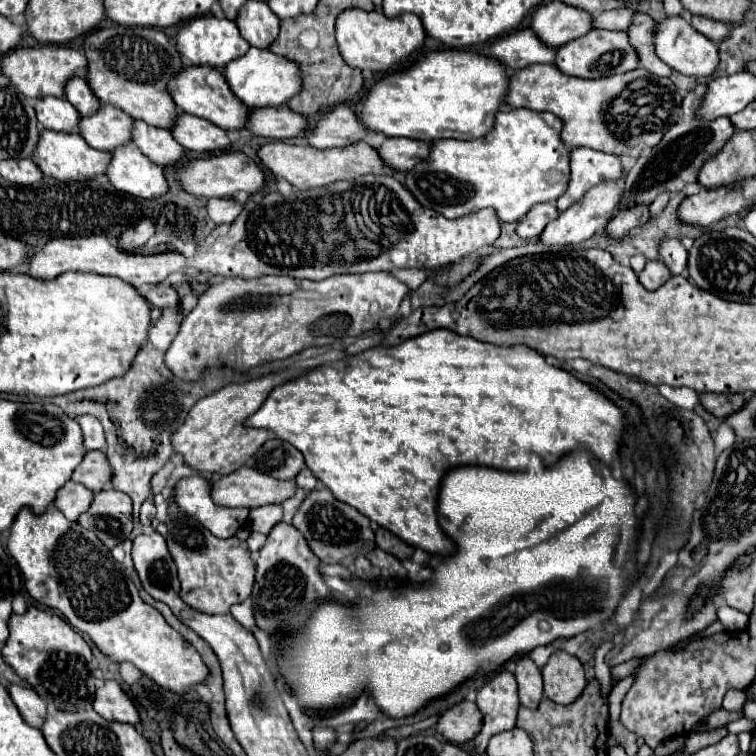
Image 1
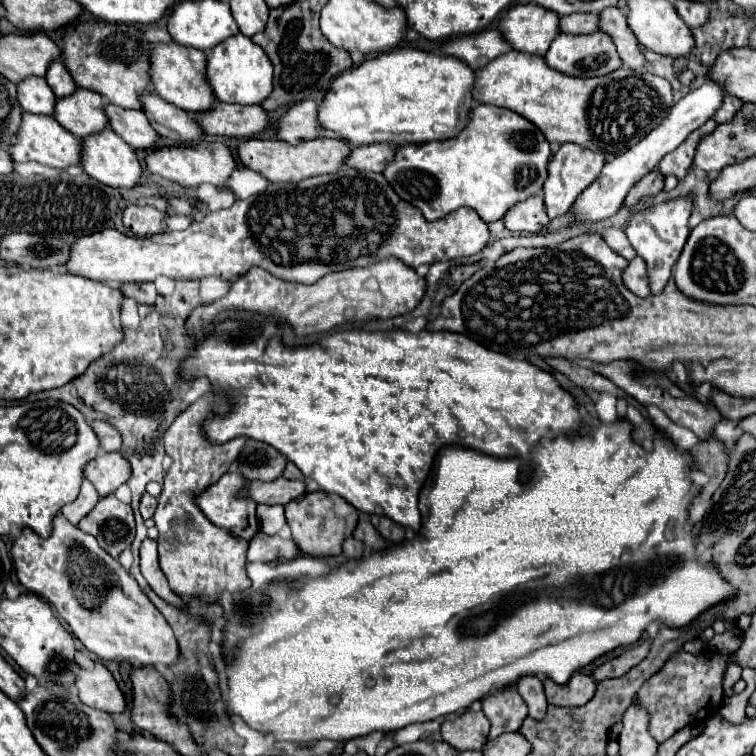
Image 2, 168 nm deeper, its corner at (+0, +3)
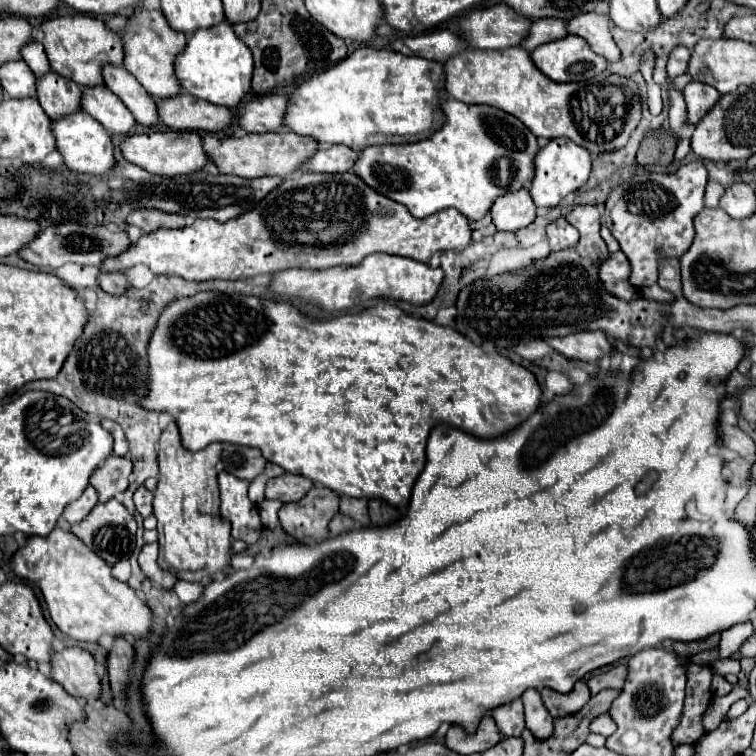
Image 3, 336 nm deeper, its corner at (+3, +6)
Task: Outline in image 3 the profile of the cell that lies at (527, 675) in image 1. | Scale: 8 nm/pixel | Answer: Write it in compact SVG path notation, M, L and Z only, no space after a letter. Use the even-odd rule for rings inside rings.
M528 689L522 693L522 701L524 701L524 713L526 713L526 727L538 739L550 737L552 729L554 729L554 725L552 725L554 719L550 717L550 713L546 713L540 693L536 689Z

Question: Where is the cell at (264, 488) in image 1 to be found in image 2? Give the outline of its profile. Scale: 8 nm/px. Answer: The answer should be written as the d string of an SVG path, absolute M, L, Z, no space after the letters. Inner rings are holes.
M257 480L249 484L249 494L257 504L287 504L305 494L305 480Z

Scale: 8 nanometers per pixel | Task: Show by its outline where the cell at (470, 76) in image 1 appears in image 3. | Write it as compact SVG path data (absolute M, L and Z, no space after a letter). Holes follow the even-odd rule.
M362 47L356 49L352 55L348 55L344 61L340 61L338 65L330 67L328 71L306 79L290 95L290 105L284 123L290 131L308 135L320 143L340 143L358 151L370 145L384 143L416 143L434 135L435 129L442 126L445 120L441 111L436 112L442 87L444 87L442 63L424 57L408 57L392 49Z

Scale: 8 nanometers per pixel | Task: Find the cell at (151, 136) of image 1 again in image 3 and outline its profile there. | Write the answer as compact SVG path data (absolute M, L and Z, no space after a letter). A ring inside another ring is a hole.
M84 87L82 109L114 135L130 135L136 127L132 113L106 87Z

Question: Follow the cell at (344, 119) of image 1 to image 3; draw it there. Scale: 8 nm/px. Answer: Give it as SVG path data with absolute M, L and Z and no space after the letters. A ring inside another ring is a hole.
M262 95L262 97L256 97L254 101L250 101L250 103L246 103L244 107L238 109L238 125L242 129L246 129L248 133L278 133L278 131L284 129L282 117L286 113L286 105L290 105L286 95Z

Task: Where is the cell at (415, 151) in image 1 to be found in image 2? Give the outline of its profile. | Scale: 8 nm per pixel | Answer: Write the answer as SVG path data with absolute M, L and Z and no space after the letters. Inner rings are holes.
M367 144L367 146L357 146L349 152L349 156L345 158L345 166L351 166L359 172L381 172L385 164L389 164L389 160L393 160L393 152L397 148L389 146L389 144Z

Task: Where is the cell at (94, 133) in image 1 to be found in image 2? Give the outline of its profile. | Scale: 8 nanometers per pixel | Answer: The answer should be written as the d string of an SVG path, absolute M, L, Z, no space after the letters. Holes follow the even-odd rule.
M77 88L73 94L57 98L53 118L77 138L85 138L107 128L103 98L97 96L97 92L85 88Z

